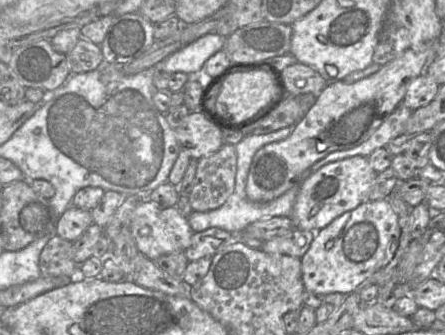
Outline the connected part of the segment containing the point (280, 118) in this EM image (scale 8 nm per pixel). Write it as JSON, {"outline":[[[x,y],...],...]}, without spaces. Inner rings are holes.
{"outline":[[[289,95],[267,116],[239,131],[243,136],[268,134],[282,128],[294,127],[305,114],[299,98]]]}

